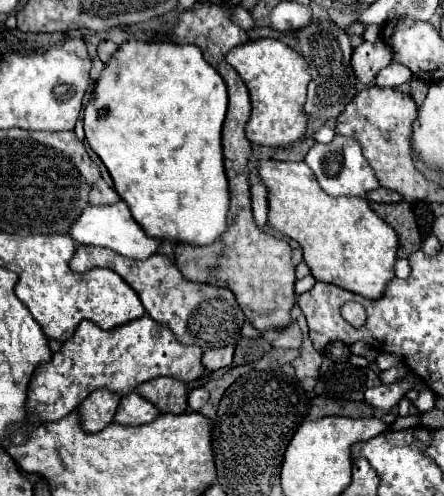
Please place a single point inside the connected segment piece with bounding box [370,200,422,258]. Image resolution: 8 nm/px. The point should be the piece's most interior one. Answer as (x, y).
(399, 216)

